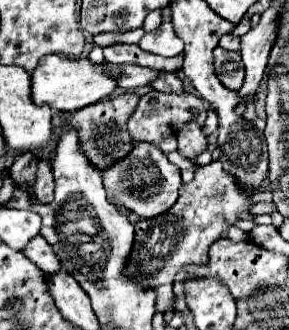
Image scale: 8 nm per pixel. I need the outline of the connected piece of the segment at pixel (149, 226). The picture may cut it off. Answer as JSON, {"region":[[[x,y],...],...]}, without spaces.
{"region":[[[219,161],[197,167],[195,179],[181,187],[177,203],[159,217],[139,221],[135,225],[135,247],[129,259],[127,273],[141,285],[157,289],[157,309],[167,311],[175,303],[171,283],[177,271],[191,263],[207,263],[209,247],[227,231],[241,211],[247,211],[251,199],[239,189],[237,181],[223,171]]]}

